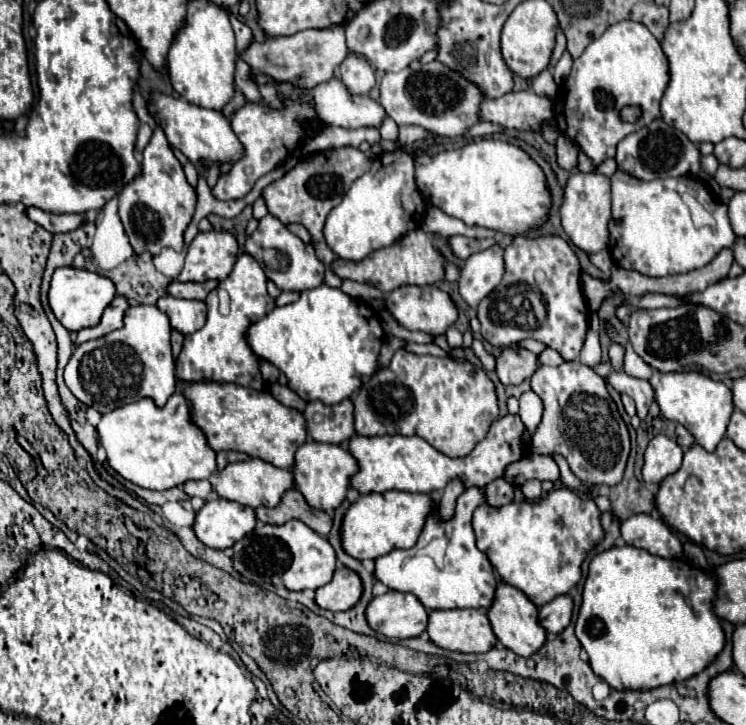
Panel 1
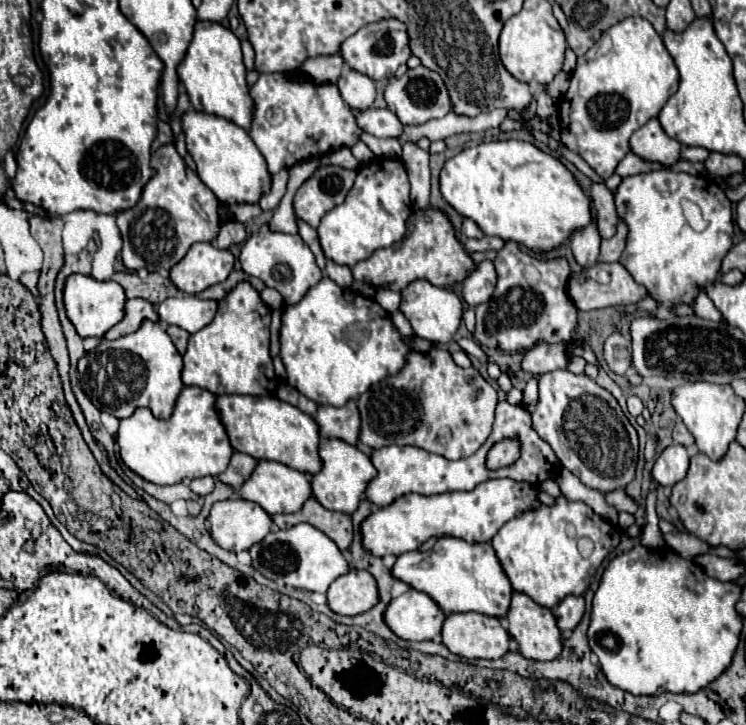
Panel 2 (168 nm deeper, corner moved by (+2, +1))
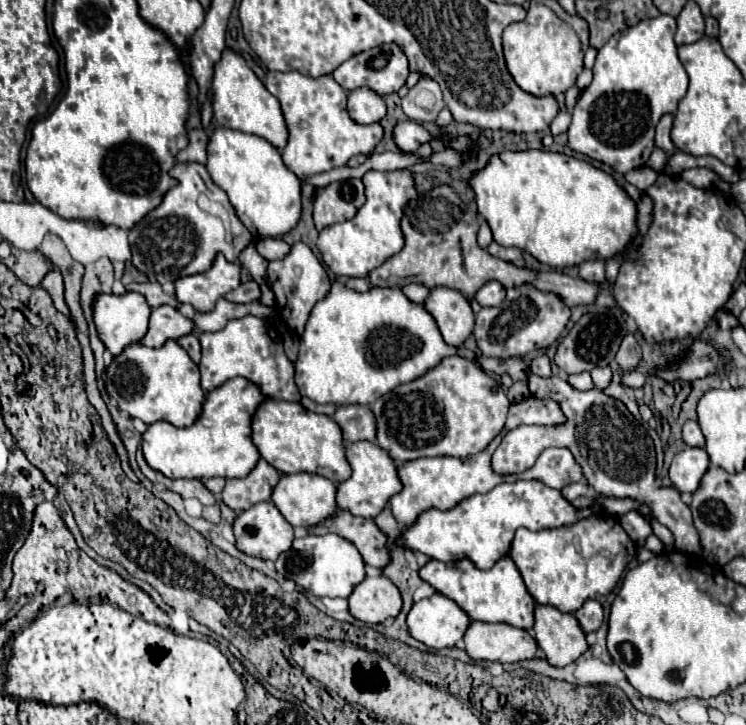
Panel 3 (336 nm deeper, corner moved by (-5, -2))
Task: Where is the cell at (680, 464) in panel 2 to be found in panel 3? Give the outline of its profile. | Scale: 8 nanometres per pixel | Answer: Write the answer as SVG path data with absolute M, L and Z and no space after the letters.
M685 447L679 451L669 467L669 479L677 491L693 493L699 487L703 473L709 469L709 455L705 449Z

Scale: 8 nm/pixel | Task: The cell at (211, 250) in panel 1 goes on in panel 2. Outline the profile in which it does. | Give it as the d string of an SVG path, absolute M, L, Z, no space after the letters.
M198 242L190 248L186 258L170 268L170 280L186 294L200 294L206 288L220 284L234 268L230 250L220 250L214 244Z

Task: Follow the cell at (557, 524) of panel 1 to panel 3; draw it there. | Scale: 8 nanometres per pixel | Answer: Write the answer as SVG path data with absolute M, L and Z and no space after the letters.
M589 515L557 529L519 529L509 551L531 597L537 603L557 607L563 613L577 611L587 599L609 595L635 555L635 543L613 517L603 515Z

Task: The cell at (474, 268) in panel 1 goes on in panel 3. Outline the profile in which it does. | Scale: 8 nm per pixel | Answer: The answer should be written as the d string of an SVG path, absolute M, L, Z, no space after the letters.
M489 281L477 291L475 299L481 307L497 307L501 299L505 299L505 287L497 281Z

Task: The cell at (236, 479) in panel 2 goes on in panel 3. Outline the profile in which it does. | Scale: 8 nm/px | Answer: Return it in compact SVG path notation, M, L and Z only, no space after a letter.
M261 459L247 477L227 479L227 485L223 489L223 501L237 513L259 501L269 501L273 483L277 483L279 477L281 473Z

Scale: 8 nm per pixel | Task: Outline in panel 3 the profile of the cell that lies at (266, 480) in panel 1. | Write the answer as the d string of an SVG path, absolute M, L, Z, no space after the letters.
M287 473L281 475L279 483L273 487L271 503L293 527L311 527L313 523L321 523L325 515L333 515L333 511L337 509L335 491L335 483L317 473Z

